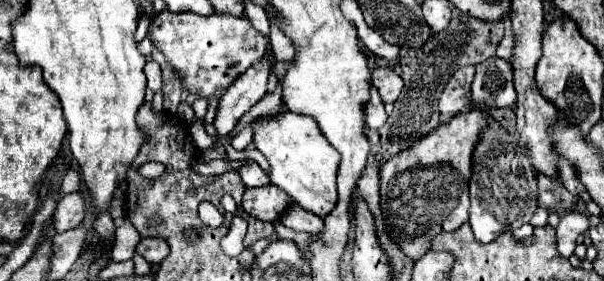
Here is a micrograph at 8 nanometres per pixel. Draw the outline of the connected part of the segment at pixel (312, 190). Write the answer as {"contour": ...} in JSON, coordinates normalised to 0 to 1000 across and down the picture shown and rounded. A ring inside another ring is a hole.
{"contour":[[[465,391],[455,413],[429,413],[419,427],[419,512],[445,577],[445,648],[469,669],[498,740],[538,769],[558,719],[558,541],[531,484],[515,413]]]}

